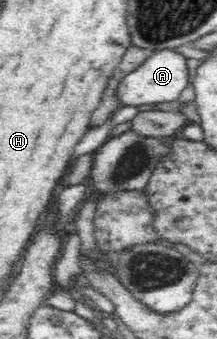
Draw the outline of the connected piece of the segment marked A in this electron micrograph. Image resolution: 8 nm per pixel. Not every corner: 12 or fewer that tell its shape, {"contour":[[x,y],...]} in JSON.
{"contour":[[153,51],[118,86],[120,107],[180,98],[188,58]]}

